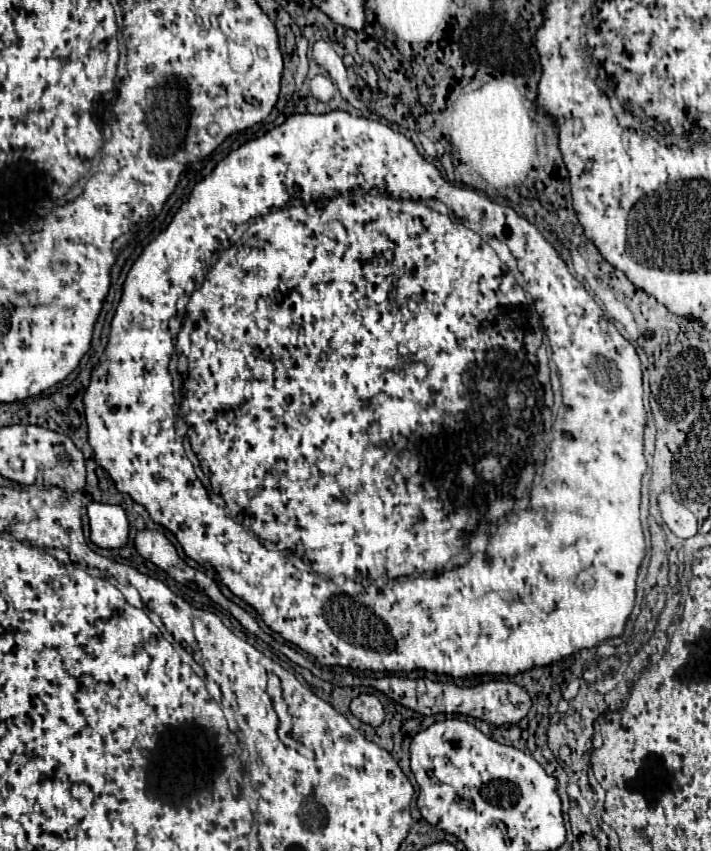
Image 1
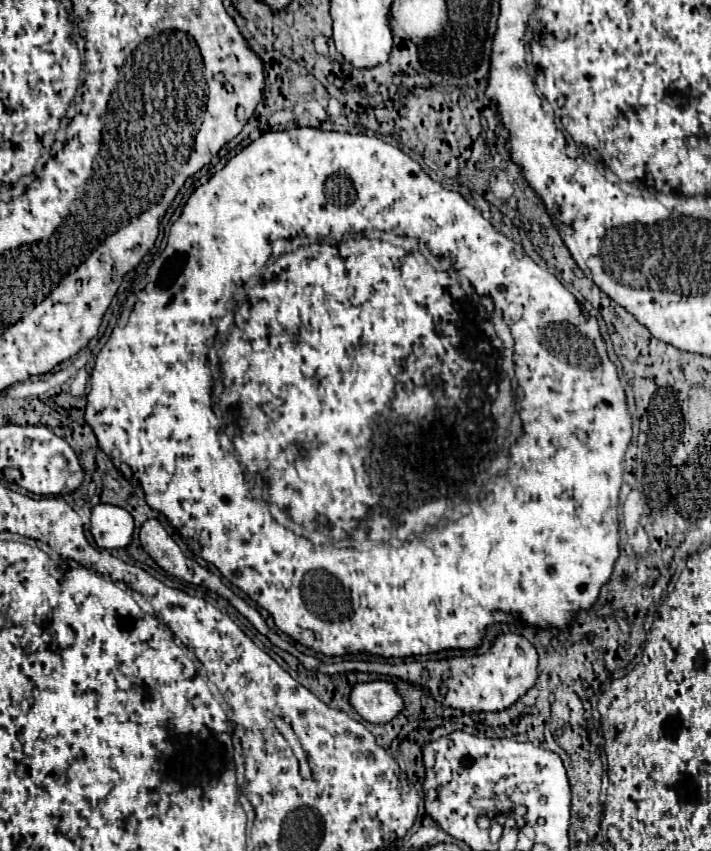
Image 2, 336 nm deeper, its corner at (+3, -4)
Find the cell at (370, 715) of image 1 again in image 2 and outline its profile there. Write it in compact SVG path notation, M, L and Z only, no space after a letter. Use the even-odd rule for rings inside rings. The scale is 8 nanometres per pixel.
M388 681L358 683L350 693L356 713L368 723L388 723L402 711L402 699Z

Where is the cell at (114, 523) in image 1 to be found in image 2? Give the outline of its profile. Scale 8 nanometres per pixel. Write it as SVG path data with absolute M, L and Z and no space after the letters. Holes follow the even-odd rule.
M96 505L92 509L90 533L98 547L102 549L120 549L132 541L134 521L128 511L116 505Z

